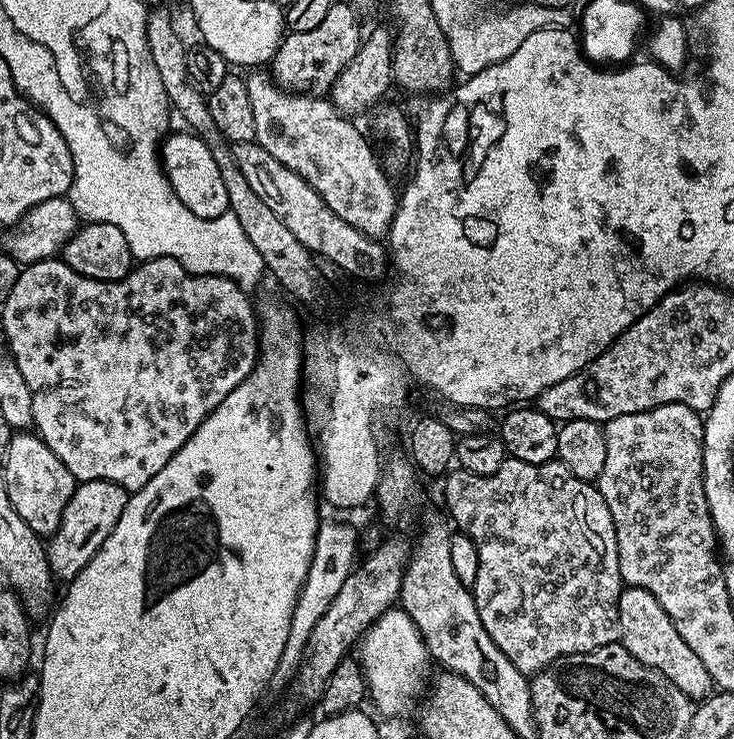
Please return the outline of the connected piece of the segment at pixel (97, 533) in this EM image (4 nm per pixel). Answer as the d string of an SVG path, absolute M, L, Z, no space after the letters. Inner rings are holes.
M85 480L77 483L70 502L66 502L58 530L46 544L48 565L57 581L71 582L88 565L90 558L98 554L102 542L110 538L110 530L118 526L118 518L122 518L122 510L126 510L129 495L125 488L114 482Z

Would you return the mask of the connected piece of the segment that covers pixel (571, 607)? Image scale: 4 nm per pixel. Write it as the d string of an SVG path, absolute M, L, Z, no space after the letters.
M505 458L502 466L498 466L498 470L494 470L494 474L489 476L479 476L478 474L470 474L463 470L452 470L443 477L444 483L444 504L448 507L448 512L452 515L451 523L457 524L459 531L463 535L469 536L474 542L474 546L478 546L478 578L474 582L474 586L470 589L474 602L478 606L478 618L482 618L482 626L486 628L486 634L490 634L490 638L494 640L494 646L498 646L498 650L502 650L502 654L506 654L506 658L510 660L519 672L525 674L535 674L543 672L545 668L555 665L557 662L563 661L569 656L581 656L583 652L592 652L596 648L601 648L607 644L615 644L620 638L620 619L618 618L618 602L622 591L622 581L620 578L620 567L618 566L618 542L616 541L616 531L614 530L614 518L610 518L610 510L606 506L606 502L602 498L599 487L595 483L578 478L574 474L570 474L570 470L566 470L566 466L561 464L559 459L547 460L541 464L531 464L530 462L522 462L521 460L513 460Z

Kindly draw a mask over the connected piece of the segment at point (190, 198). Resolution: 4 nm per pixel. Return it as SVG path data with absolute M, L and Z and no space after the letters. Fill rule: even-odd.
M183 130L177 136L169 135L162 144L162 167L176 197L190 210L190 214L198 214L203 220L219 220L228 212L226 186L218 174L218 162L214 162L214 154L191 131Z

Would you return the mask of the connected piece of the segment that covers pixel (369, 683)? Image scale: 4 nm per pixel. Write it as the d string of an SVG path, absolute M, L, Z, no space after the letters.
M393 606L365 630L358 641L358 652L359 648L358 663L364 674L366 692L376 703L377 710L384 716L408 716L411 712L413 715L417 711L422 689L430 680L428 647L422 634L418 634L418 626L414 626L403 608Z

